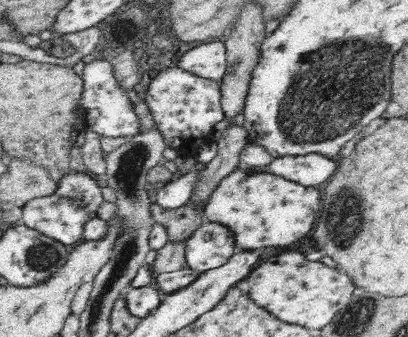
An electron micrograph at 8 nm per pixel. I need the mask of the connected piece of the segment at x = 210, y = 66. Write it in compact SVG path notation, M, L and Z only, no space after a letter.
M219 40L203 43L185 52L178 66L197 76L221 83L228 72L226 52L225 43Z

